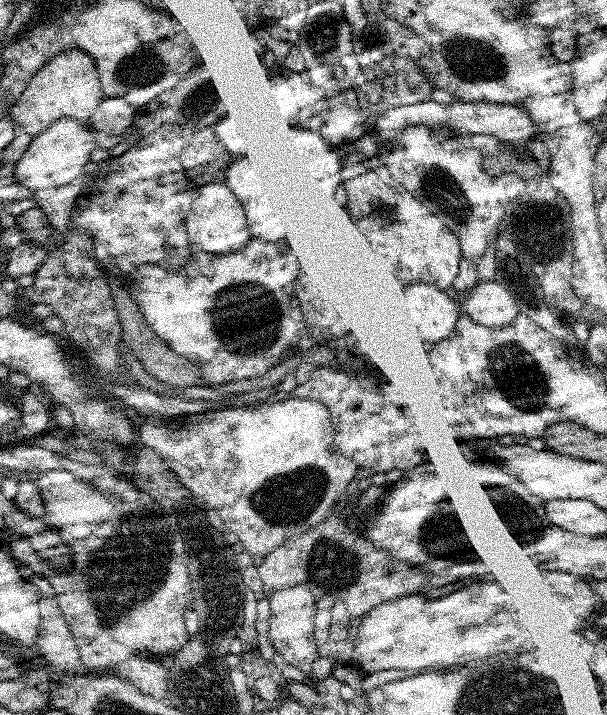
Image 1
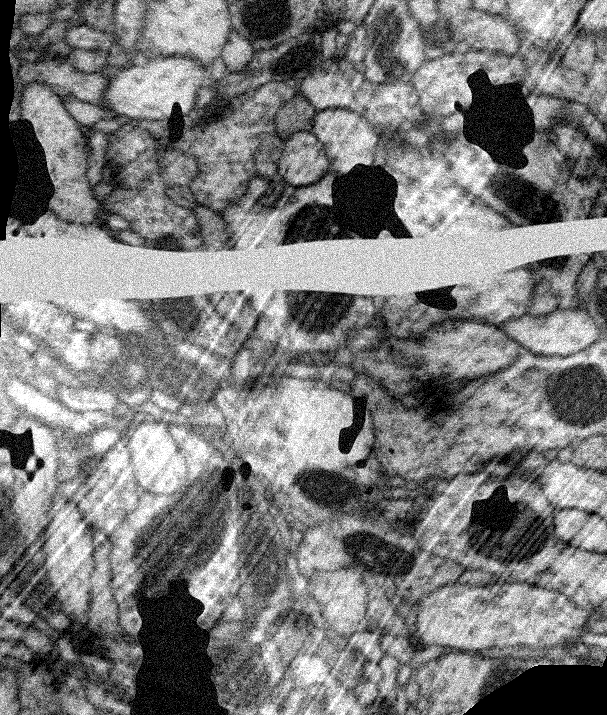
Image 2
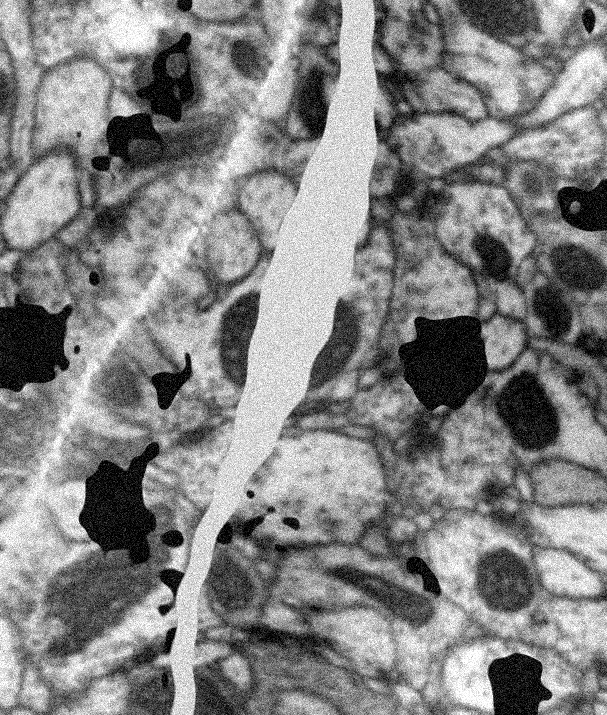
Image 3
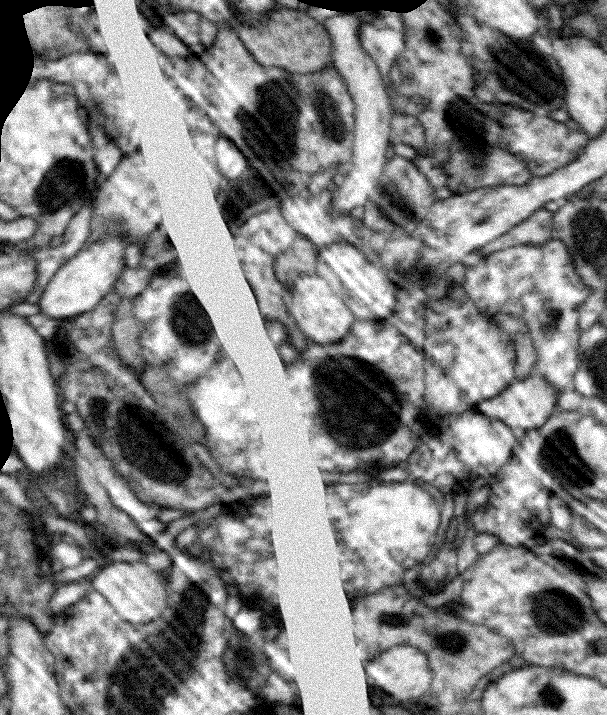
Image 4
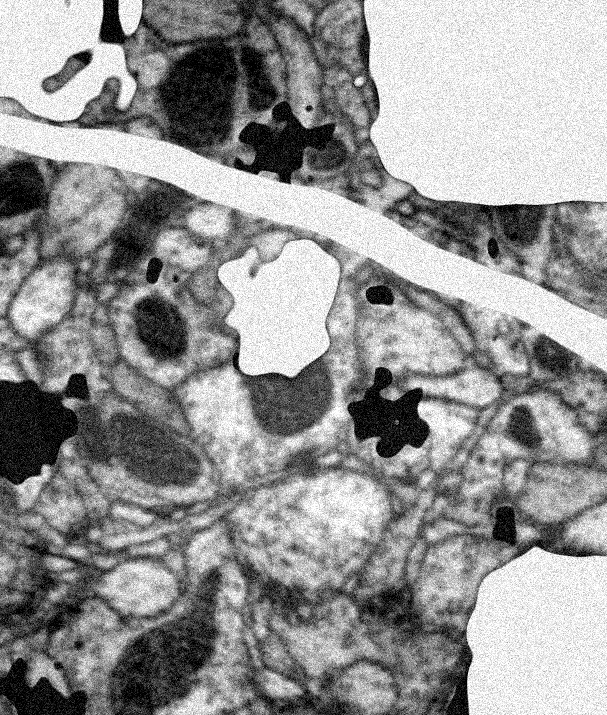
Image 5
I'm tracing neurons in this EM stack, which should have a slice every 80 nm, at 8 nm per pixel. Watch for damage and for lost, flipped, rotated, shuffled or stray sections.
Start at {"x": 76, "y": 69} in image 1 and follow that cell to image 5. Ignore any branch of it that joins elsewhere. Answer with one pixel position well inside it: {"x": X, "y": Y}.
{"x": 89, "y": 198}

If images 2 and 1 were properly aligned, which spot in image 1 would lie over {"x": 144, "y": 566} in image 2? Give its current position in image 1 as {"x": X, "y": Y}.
{"x": 89, "y": 605}

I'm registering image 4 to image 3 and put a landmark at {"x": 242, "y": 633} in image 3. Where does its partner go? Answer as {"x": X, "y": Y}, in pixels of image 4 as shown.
{"x": 256, "y": 714}

